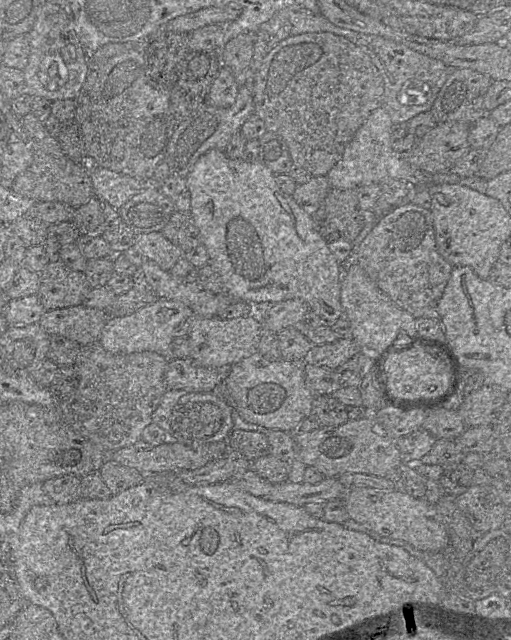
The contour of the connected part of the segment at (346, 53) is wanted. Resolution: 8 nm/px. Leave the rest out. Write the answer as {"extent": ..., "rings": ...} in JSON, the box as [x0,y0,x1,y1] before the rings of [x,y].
{"extent":[253,32,384,176],"rings":[[[330,32],[302,33],[282,40],[267,53],[261,66],[255,72],[253,81],[254,114],[264,121],[267,131],[272,131],[283,138],[293,164],[304,168],[312,176],[326,176],[341,159],[347,144],[354,138],[356,132],[364,124],[369,115],[375,109],[382,107],[383,94],[384,80],[369,55],[345,37]]]}

